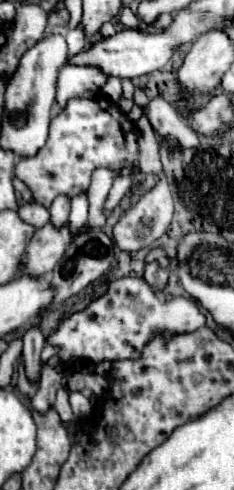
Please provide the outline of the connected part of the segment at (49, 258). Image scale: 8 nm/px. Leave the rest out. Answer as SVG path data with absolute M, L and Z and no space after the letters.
M48 221L44 227L40 227L34 233L34 237L28 245L28 271L24 271L24 275L48 275L56 267L58 259L62 259L64 251L72 245L72 241L78 235L88 233L88 231L90 231L90 227L84 225L74 235L74 233L70 233L68 225L58 229Z

